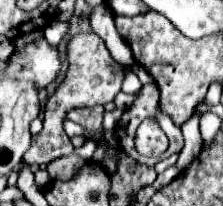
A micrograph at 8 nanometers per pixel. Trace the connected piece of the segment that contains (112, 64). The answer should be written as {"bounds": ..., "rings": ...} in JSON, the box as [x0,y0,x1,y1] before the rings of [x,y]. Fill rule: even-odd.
{"bounds":[24,33,124,165],"rings":[[[78,33],[68,43],[68,71],[64,81],[56,87],[54,95],[48,97],[44,105],[44,129],[32,137],[32,145],[24,155],[24,161],[30,165],[48,165],[50,161],[78,153],[82,159],[90,161],[92,153],[96,151],[96,143],[88,141],[80,149],[74,149],[68,135],[64,132],[63,123],[66,114],[75,108],[88,108],[96,105],[106,105],[113,102],[116,95],[121,91],[124,69],[120,63],[116,63],[106,49],[104,41],[96,33]]]}

